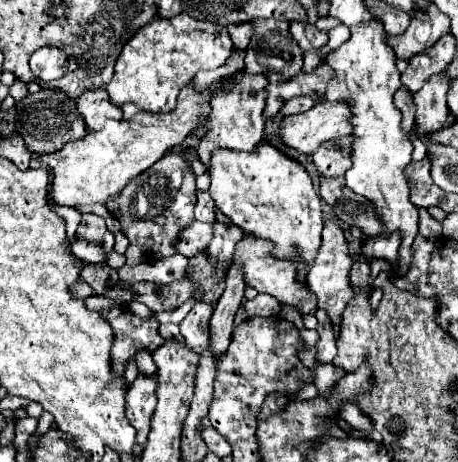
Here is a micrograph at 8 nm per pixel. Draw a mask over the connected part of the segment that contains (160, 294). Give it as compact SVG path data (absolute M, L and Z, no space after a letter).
M183 278L172 285L154 285L154 283L134 283L132 285L134 299L148 305L152 311L174 311L178 305L182 305L188 299L188 293L202 291L194 281Z

